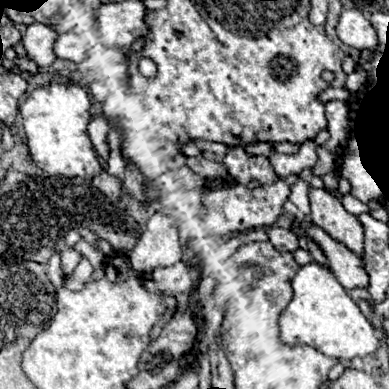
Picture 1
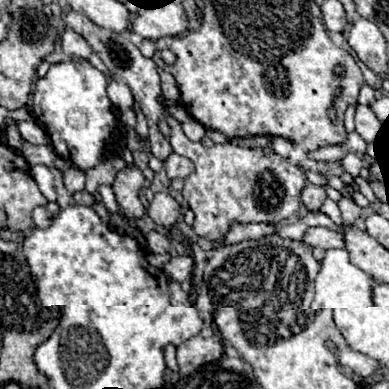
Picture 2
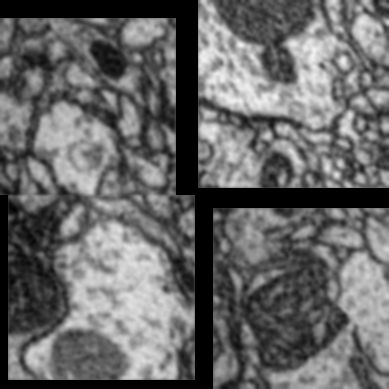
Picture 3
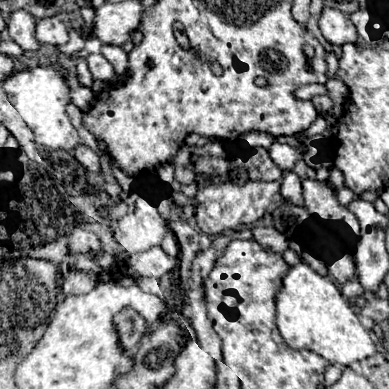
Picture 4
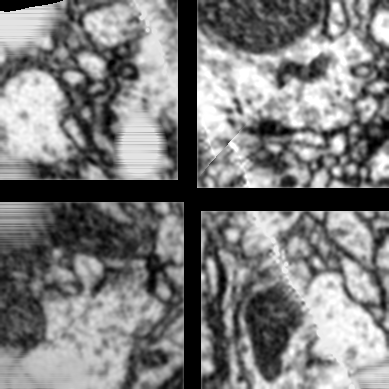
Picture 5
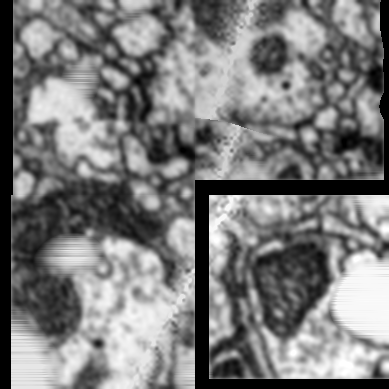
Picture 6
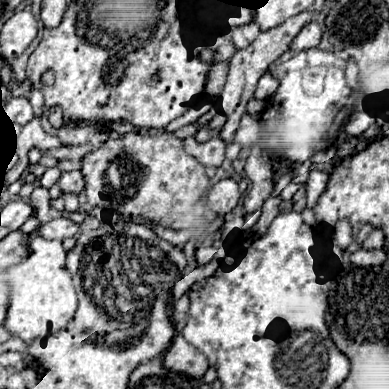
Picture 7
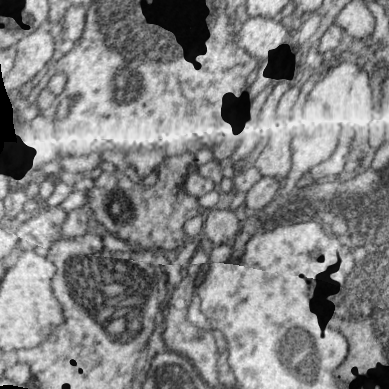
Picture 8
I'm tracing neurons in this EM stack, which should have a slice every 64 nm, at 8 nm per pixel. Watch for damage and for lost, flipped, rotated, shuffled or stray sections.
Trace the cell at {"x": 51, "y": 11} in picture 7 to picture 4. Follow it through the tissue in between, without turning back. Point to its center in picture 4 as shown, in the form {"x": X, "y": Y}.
{"x": 302, "y": 0}

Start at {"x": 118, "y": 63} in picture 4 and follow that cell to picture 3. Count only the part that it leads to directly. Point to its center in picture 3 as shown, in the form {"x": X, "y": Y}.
{"x": 133, "y": 120}

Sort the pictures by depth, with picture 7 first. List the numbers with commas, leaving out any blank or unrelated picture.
7, 2, 3, 8, 6, 5, 1, 4

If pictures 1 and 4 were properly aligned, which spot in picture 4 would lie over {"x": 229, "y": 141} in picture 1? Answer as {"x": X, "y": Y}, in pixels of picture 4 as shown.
{"x": 225, "y": 134}

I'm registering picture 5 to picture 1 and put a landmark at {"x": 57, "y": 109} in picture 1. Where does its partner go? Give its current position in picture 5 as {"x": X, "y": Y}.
{"x": 23, "y": 96}

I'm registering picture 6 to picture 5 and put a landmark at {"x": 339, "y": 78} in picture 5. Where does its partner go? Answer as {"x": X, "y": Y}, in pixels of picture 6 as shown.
{"x": 299, "y": 66}

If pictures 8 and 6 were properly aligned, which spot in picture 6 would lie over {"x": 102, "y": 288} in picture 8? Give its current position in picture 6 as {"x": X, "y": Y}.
{"x": 301, "y": 277}

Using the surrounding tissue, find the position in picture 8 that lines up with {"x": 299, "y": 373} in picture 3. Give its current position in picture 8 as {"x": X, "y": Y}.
{"x": 107, "y": 345}

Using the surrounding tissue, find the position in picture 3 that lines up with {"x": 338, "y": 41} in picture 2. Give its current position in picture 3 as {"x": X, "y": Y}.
{"x": 343, "y": 33}

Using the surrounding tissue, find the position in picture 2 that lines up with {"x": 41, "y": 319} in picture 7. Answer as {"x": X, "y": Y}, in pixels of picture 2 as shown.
{"x": 371, "y": 330}

